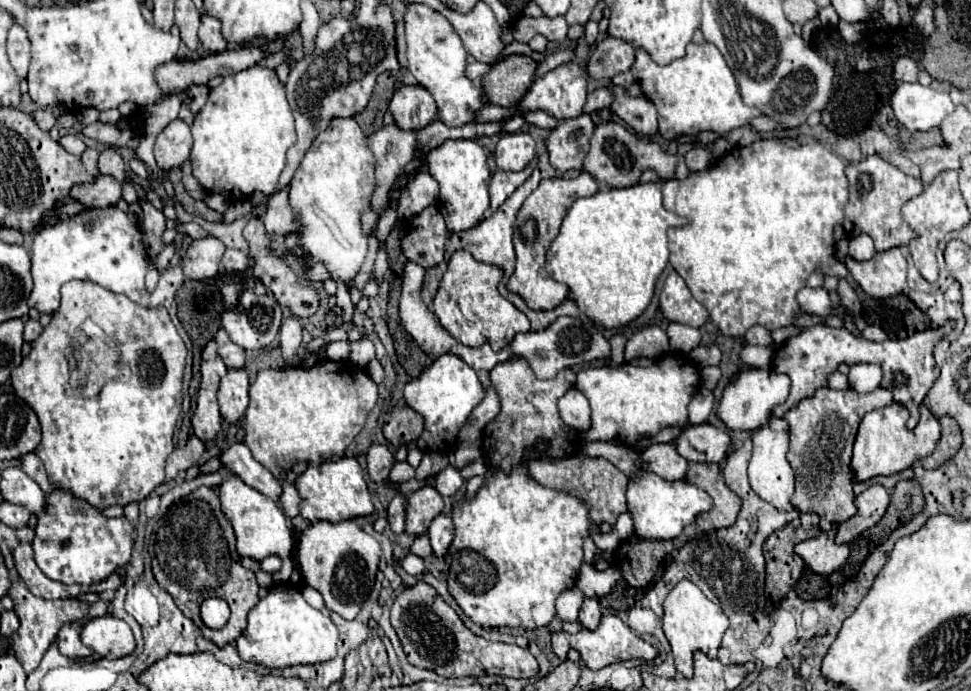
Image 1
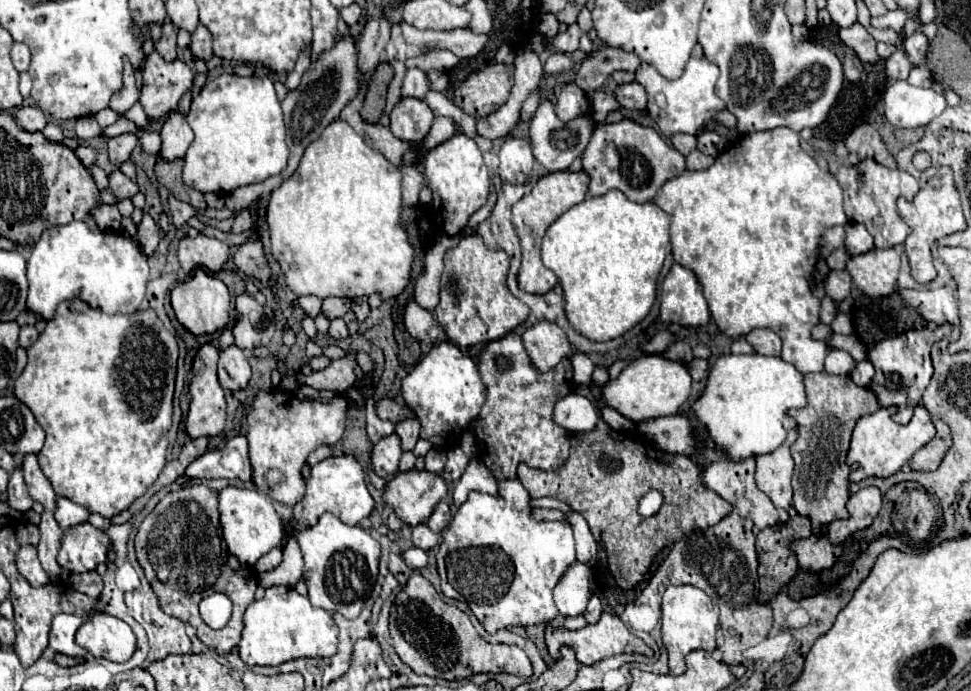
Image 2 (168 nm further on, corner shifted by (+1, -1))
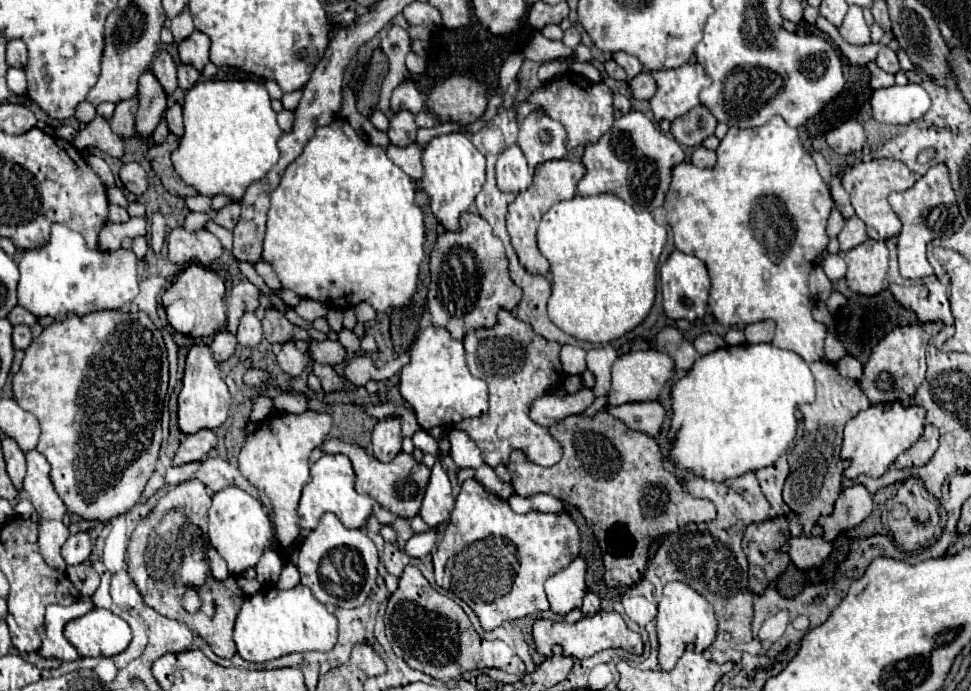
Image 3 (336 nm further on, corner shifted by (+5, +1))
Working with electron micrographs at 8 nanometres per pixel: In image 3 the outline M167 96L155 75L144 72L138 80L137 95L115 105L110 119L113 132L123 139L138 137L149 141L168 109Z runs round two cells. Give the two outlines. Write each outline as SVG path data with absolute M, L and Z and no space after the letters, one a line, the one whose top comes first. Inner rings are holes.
M151 71L144 72L138 80L138 109L134 128L136 137L150 140L151 133L157 129L164 117L167 96Z
M138 96L129 97L127 100L118 101L110 119L113 132L125 138L136 137L134 128L138 109Z

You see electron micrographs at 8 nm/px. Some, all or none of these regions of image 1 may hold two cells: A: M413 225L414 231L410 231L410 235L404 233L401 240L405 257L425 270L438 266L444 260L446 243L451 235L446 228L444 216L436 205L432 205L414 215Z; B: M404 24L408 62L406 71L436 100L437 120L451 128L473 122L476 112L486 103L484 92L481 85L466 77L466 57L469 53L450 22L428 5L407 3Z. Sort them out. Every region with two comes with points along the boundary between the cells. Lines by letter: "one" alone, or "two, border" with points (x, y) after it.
A: one
B: one

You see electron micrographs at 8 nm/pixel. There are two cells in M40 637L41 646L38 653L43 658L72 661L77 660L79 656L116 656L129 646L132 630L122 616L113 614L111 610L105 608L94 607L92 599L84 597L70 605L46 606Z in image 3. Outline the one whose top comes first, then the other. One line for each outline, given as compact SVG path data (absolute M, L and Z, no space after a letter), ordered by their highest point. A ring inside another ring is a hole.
M90 597L78 599L70 605L50 604L46 606L44 622L40 630L41 646L38 653L43 658L67 661L77 660L79 652L64 636L69 620L77 619L94 608Z
M94 607L87 614L69 620L64 636L82 657L112 657L129 646L132 630L122 616Z

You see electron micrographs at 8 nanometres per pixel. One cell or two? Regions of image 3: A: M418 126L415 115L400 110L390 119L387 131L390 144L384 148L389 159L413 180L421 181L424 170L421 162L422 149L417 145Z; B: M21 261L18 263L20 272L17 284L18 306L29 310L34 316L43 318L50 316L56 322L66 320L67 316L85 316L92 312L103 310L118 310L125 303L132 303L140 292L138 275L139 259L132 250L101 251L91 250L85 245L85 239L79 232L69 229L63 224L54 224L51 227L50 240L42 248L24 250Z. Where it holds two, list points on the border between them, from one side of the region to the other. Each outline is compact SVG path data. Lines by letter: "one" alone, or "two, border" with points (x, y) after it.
A: two, border (390, 143), (399, 147), (404, 147), (413, 142), (416, 143)
B: one

